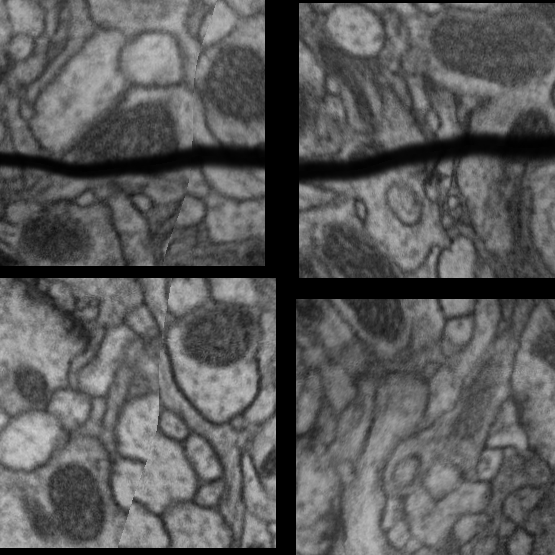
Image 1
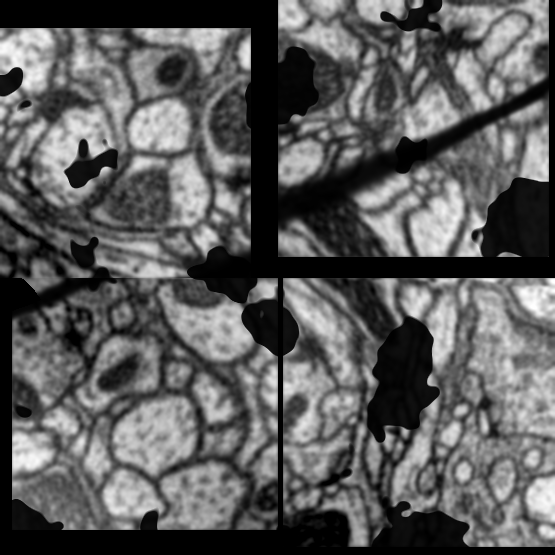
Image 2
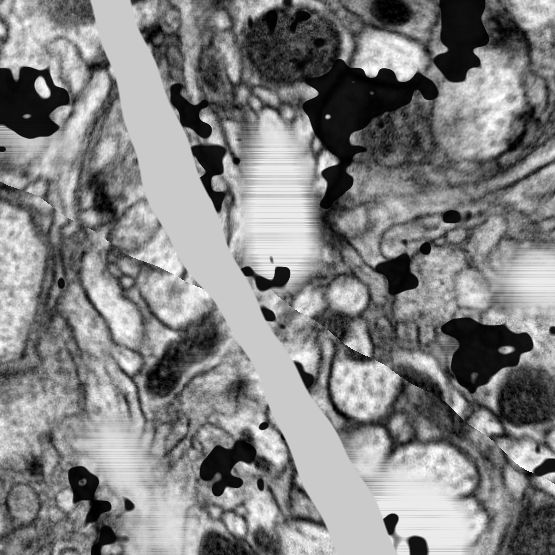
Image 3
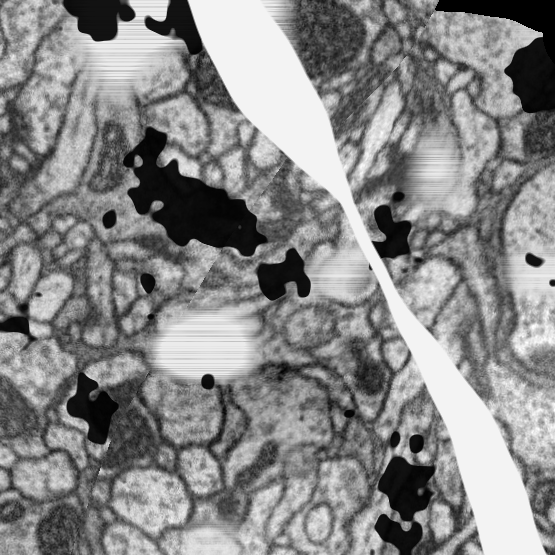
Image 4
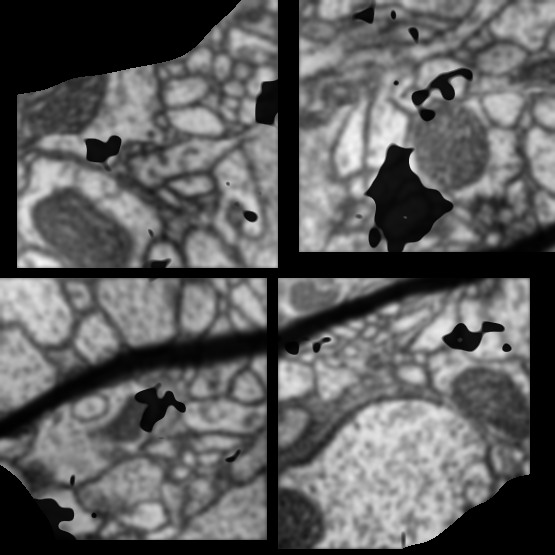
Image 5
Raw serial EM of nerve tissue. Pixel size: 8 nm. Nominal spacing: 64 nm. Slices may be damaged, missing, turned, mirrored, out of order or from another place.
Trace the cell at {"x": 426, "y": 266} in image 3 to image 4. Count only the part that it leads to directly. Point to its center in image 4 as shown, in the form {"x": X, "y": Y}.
{"x": 77, "y": 309}

